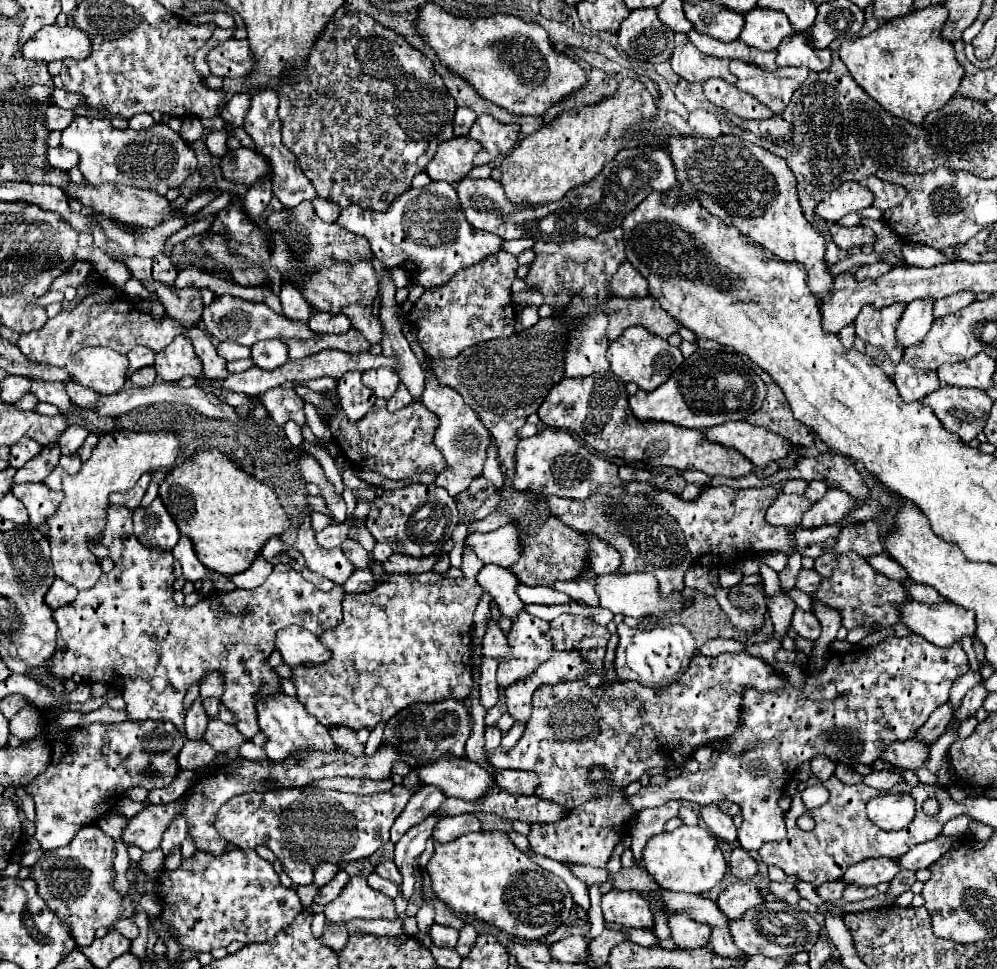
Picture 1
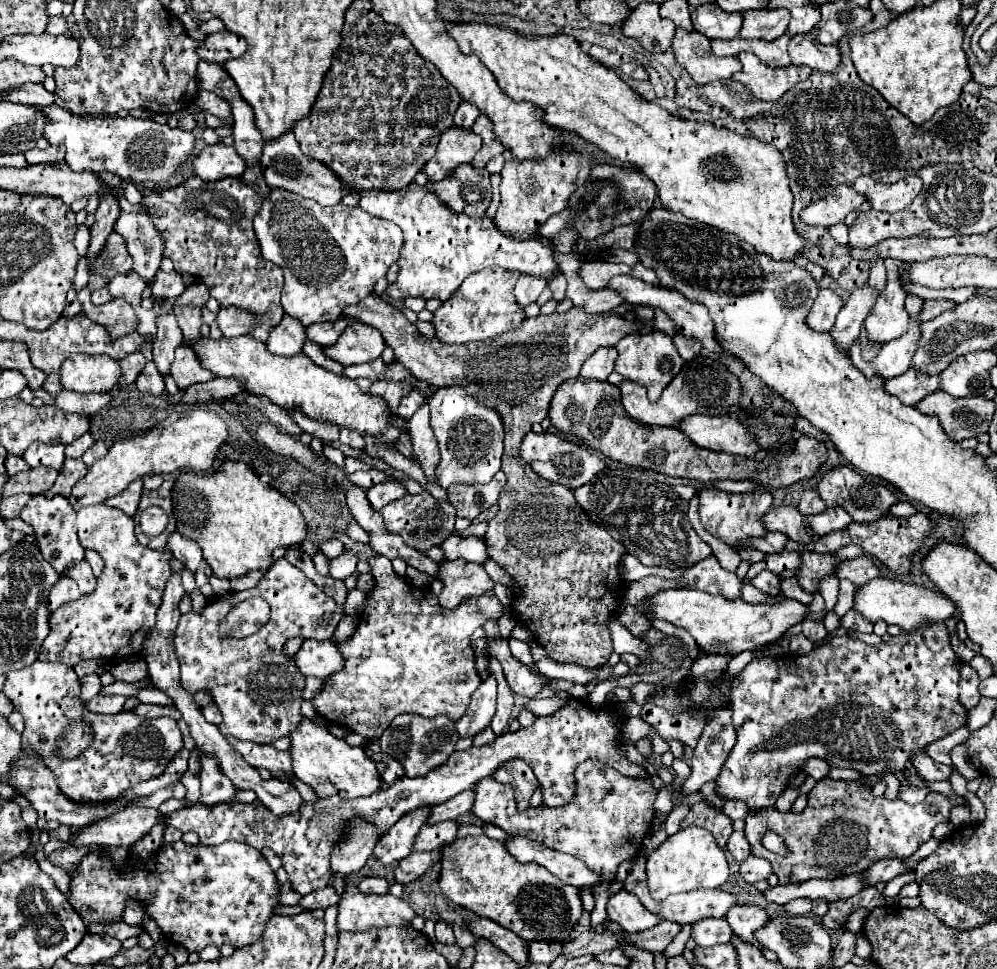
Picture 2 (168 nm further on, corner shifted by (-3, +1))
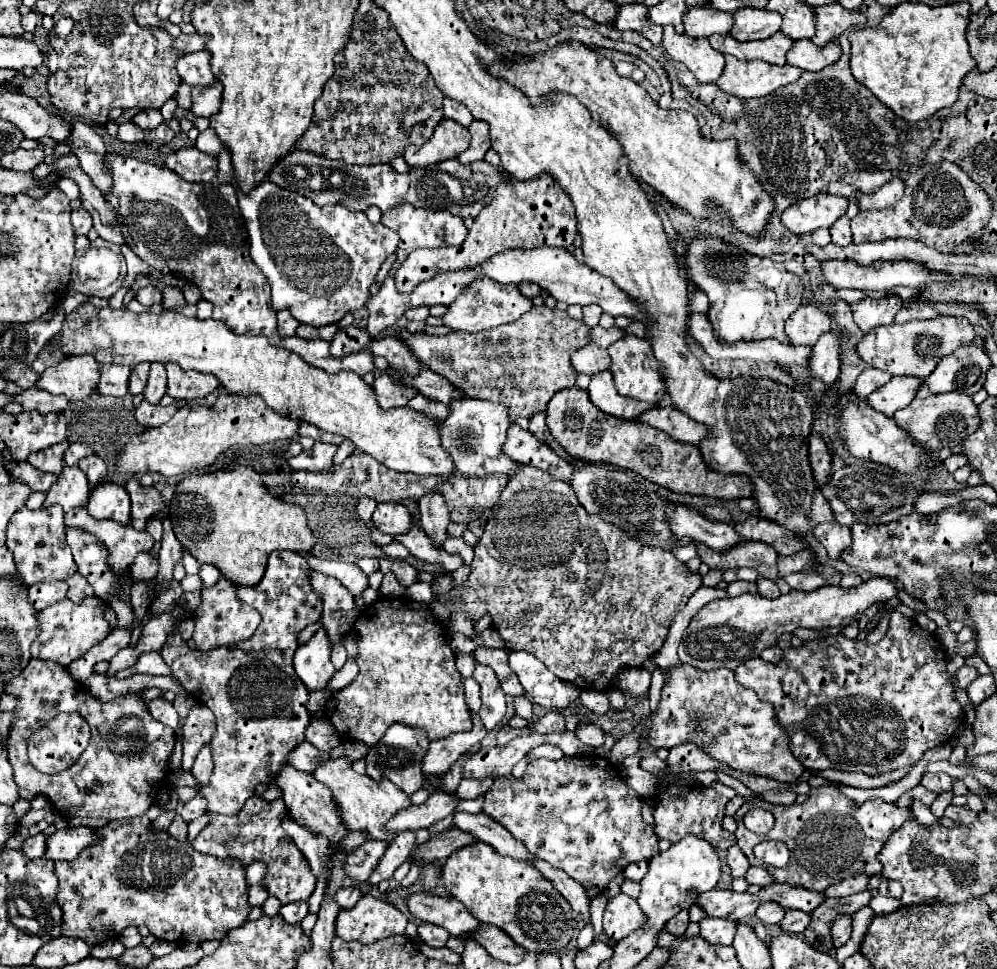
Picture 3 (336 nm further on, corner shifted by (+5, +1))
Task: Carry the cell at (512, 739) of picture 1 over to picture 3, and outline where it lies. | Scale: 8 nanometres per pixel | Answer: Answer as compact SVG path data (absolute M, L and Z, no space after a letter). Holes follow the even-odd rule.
M522 693L518 697L514 697L514 709L516 709L516 715L522 717L522 719L532 719L532 703L528 701L528 697Z

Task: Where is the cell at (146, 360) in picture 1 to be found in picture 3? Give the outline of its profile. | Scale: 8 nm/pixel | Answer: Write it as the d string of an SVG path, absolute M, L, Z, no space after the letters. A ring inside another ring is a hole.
M102 365L96 391L100 395L124 397L128 391L128 377L130 377L130 367L126 365Z

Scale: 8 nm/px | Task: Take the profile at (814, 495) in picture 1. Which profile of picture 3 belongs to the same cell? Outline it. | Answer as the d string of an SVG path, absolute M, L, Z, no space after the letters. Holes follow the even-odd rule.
M822 523L814 529L814 537L826 547L832 561L840 559L842 551L852 545L852 533L850 527L844 527L840 523Z

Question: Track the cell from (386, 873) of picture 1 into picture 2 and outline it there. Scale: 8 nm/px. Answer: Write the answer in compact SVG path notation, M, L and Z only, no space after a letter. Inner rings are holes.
M412 851L408 857L394 865L394 877L398 883L408 885L420 877L436 859L440 859L440 851Z

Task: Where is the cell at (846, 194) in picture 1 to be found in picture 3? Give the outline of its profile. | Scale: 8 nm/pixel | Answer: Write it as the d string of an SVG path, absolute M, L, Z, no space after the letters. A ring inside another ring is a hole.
M818 193L814 197L808 197L790 205L782 213L780 221L794 235L804 235L820 227L830 227L838 217L846 213L846 207L848 207L848 201L842 197Z

